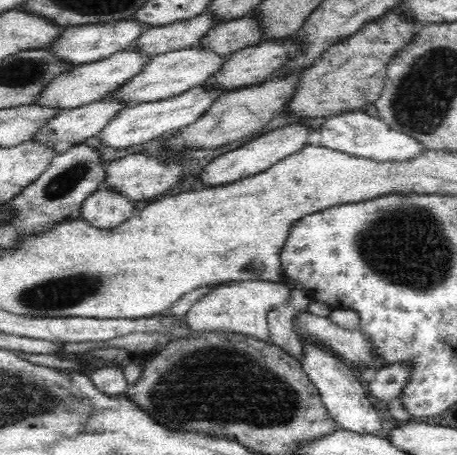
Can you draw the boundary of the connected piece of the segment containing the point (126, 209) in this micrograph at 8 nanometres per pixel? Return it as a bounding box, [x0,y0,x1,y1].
[80,187,135,230]

